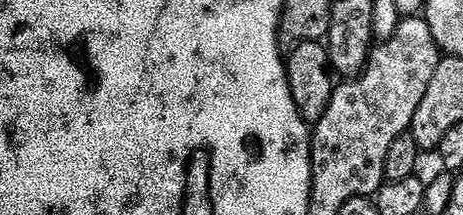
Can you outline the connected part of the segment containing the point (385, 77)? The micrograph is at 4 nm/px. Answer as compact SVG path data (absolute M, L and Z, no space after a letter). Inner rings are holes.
M406 17L398 22L397 31L381 47L378 45L370 53L363 72L352 80L345 80L342 86L340 84L334 89L325 115L316 122L311 134L311 146L329 146L324 154L333 154L333 150L349 150L349 146L357 146L357 150L361 150L361 130L365 130L365 138L369 138L369 130L373 130L373 142L369 142L369 146L373 146L373 182L369 182L369 190L374 194L385 182L387 148L391 148L398 136L412 127L415 112L419 104L423 104L423 96L427 96L427 84L431 84L431 76L435 76L439 61L438 44L433 39L430 25L424 17Z

